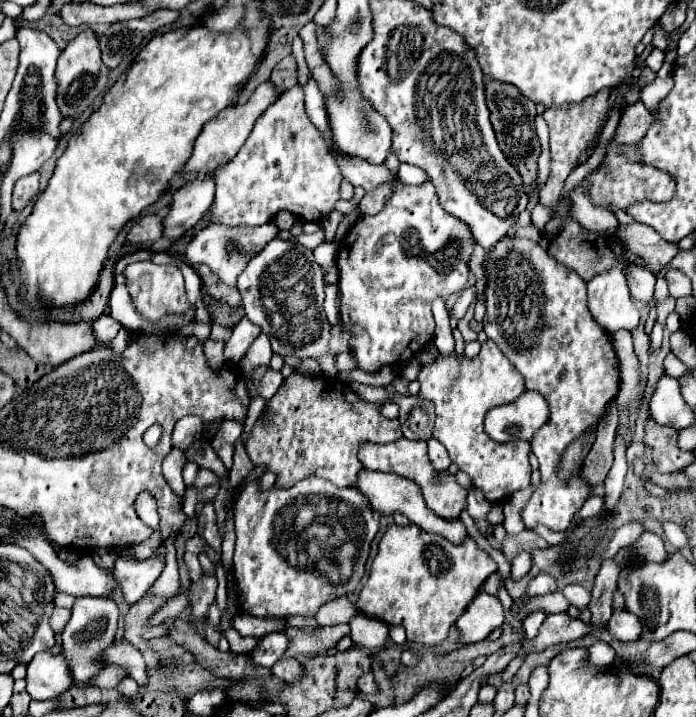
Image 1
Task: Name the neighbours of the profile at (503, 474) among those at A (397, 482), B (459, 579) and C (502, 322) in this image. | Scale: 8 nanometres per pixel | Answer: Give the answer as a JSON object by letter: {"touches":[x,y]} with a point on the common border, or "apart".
{"A":"apart","B":"apart","C":{"touches":[509,362]}}

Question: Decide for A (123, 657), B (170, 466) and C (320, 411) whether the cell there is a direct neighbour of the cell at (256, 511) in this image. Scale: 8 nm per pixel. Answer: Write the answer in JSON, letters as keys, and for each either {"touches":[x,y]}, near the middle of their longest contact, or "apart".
{"A":"apart","B":"apart","C":{"touches":[308,476]}}

